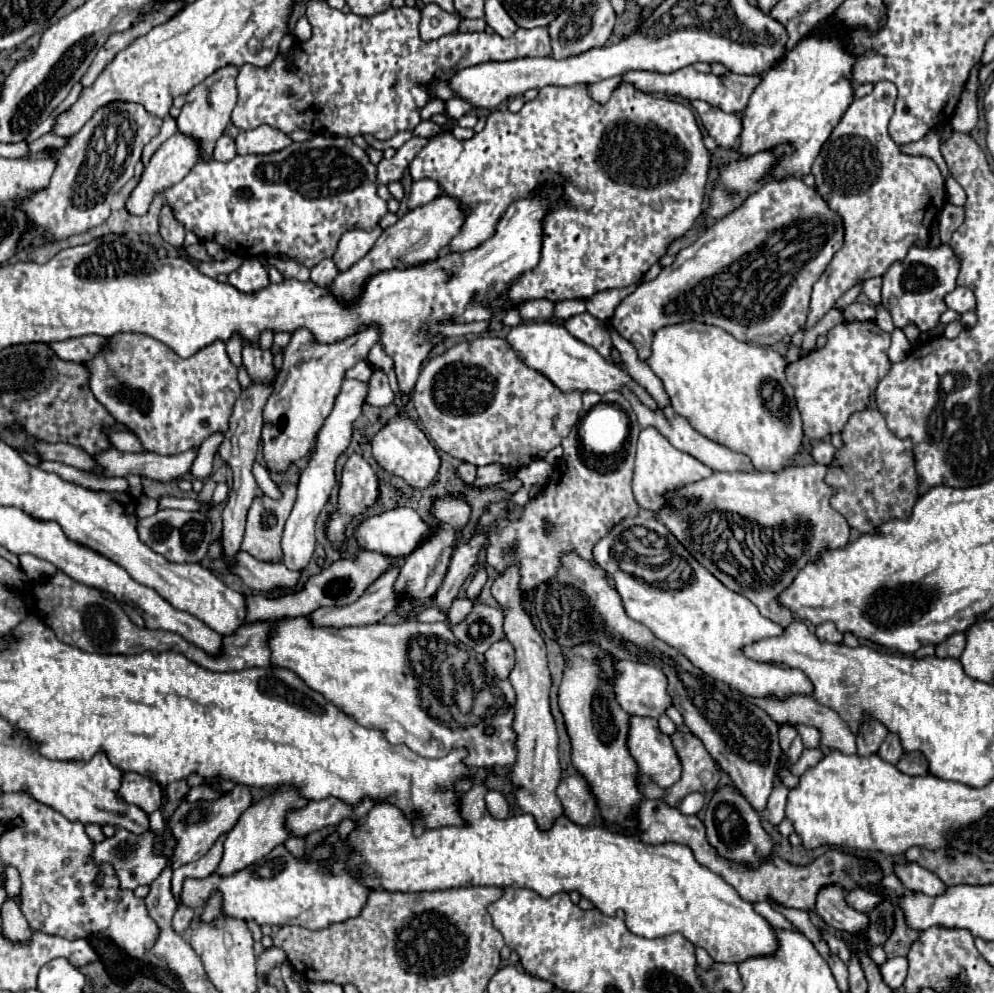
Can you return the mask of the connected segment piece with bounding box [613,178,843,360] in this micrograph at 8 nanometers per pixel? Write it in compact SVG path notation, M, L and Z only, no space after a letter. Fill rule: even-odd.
M799 178L765 182L757 192L749 194L741 206L725 218L715 220L697 242L683 248L675 256L675 262L663 268L655 280L639 284L637 290L617 306L613 326L623 338L633 342L639 352L639 360L647 360L651 356L651 342L659 328L681 324L691 318L723 328L737 340L771 346L783 340L783 336L793 336L805 326L811 288L841 246L843 222L815 188L805 186ZM635 332L641 334L643 340L631 340Z

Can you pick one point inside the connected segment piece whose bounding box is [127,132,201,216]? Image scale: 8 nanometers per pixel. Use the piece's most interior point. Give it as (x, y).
(172, 162)

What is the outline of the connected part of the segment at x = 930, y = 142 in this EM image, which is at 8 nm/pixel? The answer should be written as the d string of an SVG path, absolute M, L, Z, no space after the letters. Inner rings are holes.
M931 130L925 138L921 138L919 142L911 142L909 144L901 145L902 152L913 156L927 156L931 160L937 162L939 170L943 172L943 176L947 178L947 164L941 156L939 150L939 138L941 138L941 130Z

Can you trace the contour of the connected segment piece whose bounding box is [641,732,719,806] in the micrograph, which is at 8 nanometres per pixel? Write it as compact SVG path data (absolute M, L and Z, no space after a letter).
M677 732L673 746L683 764L681 780L669 790L661 790L649 776L641 774L641 786L645 798L661 798L669 806L677 806L691 792L713 792L719 782L719 772L705 746L691 732Z

